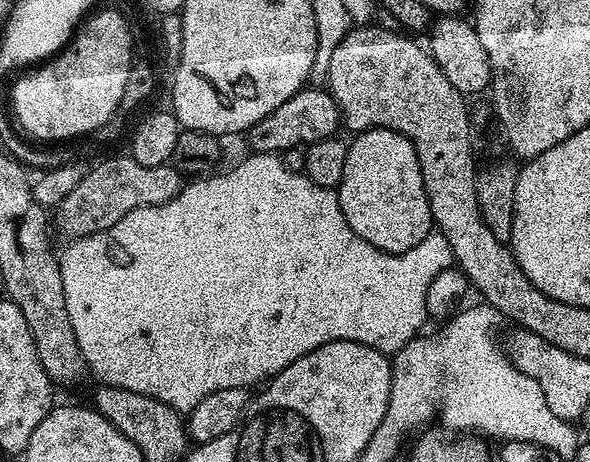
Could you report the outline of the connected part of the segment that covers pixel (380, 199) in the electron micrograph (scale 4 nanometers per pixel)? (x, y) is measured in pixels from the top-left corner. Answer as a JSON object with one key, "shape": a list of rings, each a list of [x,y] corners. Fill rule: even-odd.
{"shape":[[[373,128],[367,132],[357,133],[349,141],[344,158],[344,178],[340,178],[336,191],[340,210],[348,226],[352,226],[352,230],[357,236],[364,238],[364,242],[376,246],[382,252],[412,250],[412,246],[424,242],[424,238],[432,231],[424,178],[420,170],[420,162],[416,158],[414,144],[396,130]]]}

